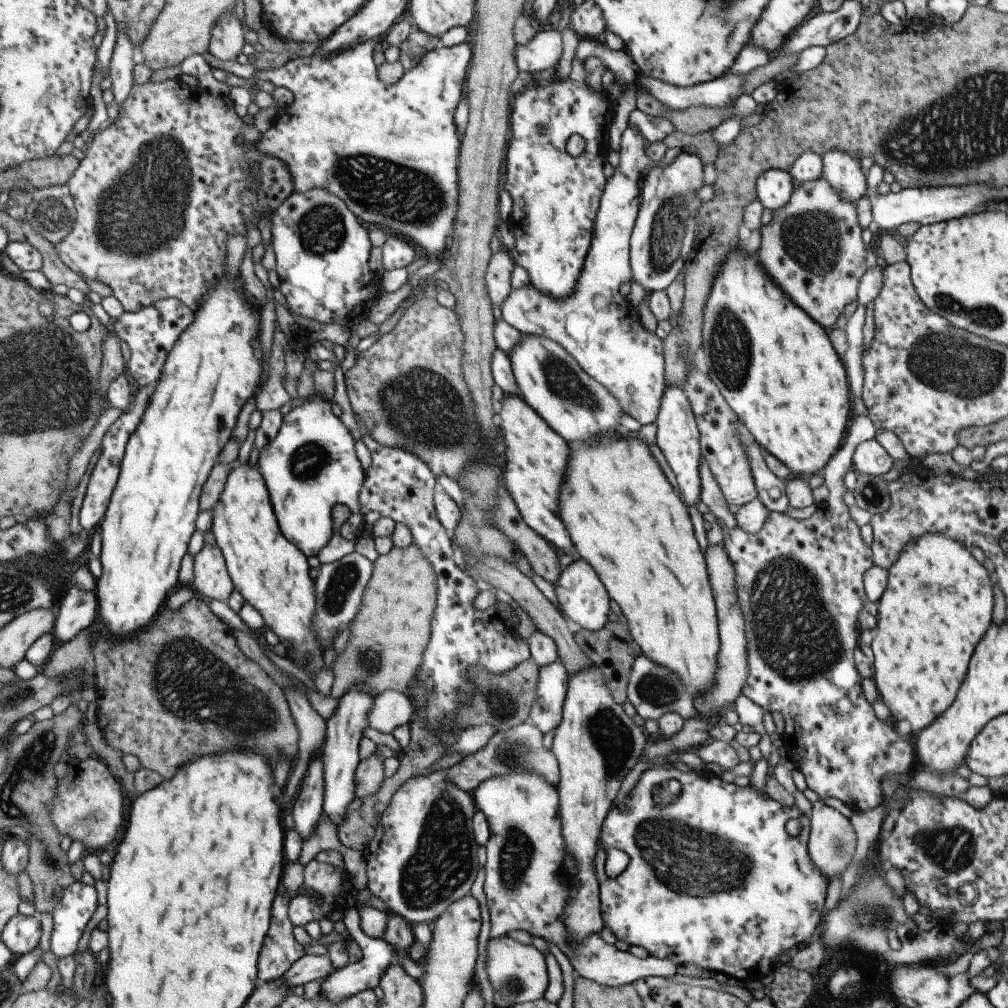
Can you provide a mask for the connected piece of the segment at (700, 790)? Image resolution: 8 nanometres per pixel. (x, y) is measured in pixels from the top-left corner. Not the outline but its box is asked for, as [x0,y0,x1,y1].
[594,767,828,982]

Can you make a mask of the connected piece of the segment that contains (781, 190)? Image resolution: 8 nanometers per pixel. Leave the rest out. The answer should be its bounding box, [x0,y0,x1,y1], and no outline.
[755,169,793,210]

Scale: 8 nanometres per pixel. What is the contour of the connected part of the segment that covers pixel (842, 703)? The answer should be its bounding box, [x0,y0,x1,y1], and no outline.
[721,414,913,811]

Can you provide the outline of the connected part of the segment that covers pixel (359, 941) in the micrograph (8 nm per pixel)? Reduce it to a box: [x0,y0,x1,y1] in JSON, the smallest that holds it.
[319,906,393,1004]

